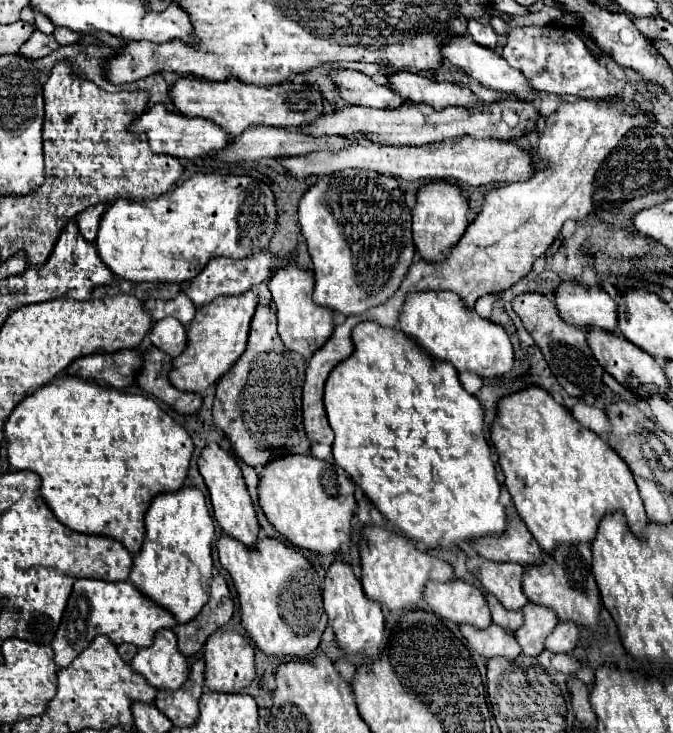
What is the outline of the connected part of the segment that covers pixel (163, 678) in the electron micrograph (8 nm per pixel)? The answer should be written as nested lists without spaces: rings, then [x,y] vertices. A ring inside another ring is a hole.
[[[160,628],[154,642],[136,652],[130,668],[154,688],[176,690],[188,678],[188,662],[178,650],[176,634],[170,628]]]

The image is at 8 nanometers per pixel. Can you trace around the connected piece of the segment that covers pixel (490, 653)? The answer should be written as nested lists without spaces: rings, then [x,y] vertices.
[[[468,624],[460,626],[462,636],[468,640],[468,646],[478,652],[482,658],[506,658],[506,660],[516,660],[520,656],[520,646],[516,644],[514,634],[504,632],[504,628],[498,628],[492,624],[484,632],[478,628],[468,628]]]

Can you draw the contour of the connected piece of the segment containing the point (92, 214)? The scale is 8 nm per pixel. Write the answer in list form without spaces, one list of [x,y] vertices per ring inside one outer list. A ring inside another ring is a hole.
[[[96,204],[92,208],[86,208],[84,212],[80,212],[80,216],[76,216],[76,224],[82,232],[82,236],[90,242],[96,240],[96,232],[98,232],[98,220],[102,218],[106,210],[106,204]]]

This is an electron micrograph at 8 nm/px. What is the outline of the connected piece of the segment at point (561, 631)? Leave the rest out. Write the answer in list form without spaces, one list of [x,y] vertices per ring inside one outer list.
[[[558,622],[554,632],[546,638],[546,650],[558,652],[558,654],[568,654],[570,650],[576,648],[578,636],[580,636],[580,630],[576,628],[576,624]]]

